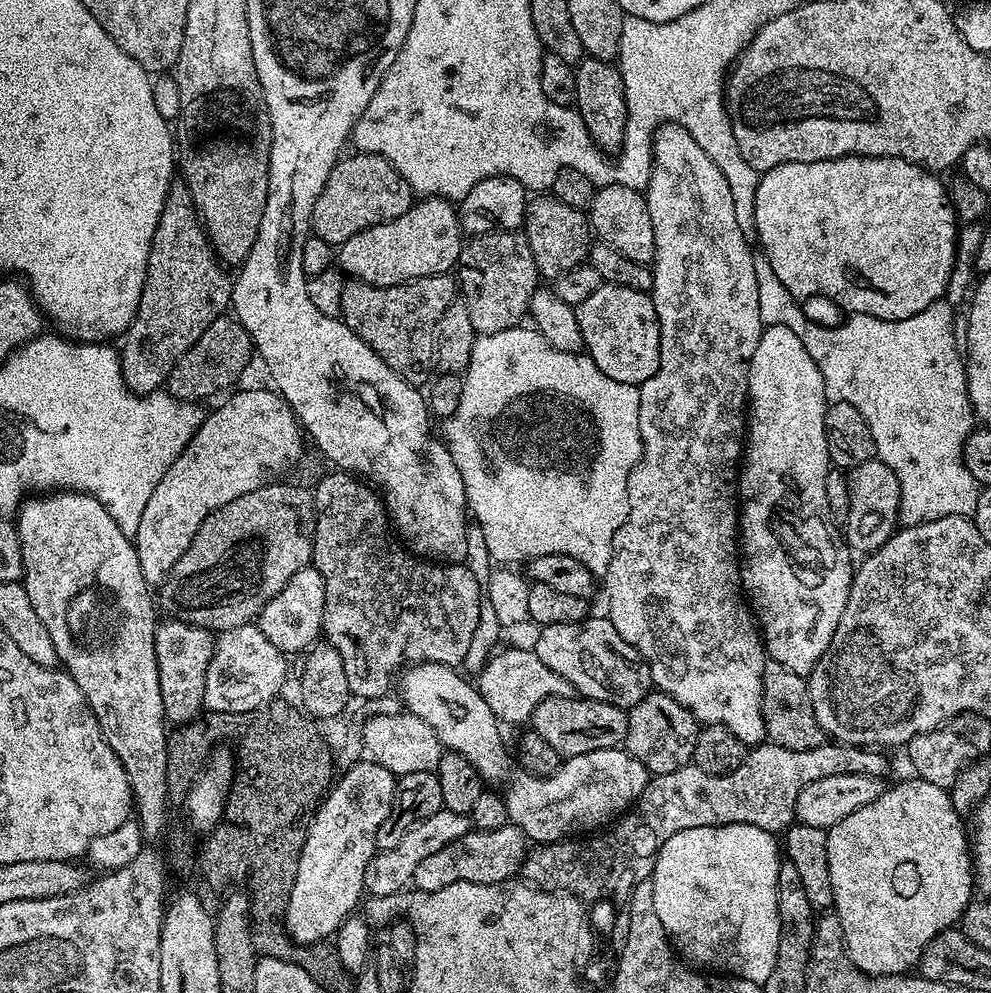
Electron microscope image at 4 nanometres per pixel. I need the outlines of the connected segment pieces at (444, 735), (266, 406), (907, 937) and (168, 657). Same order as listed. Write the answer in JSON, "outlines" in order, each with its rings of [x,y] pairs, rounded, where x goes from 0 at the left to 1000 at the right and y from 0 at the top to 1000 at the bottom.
{"outlines":[[[[417,669],[402,681],[402,697],[408,704],[407,712],[416,720],[426,723],[445,749],[454,757],[466,759],[482,775],[484,784],[496,792],[505,792],[517,775],[509,745],[505,742],[507,730],[490,711],[483,692],[468,681],[463,681],[455,669]]],[[[252,391],[244,393],[232,400],[215,416],[212,415],[201,433],[194,439],[193,445],[186,450],[184,457],[170,471],[151,497],[151,506],[147,506],[147,514],[143,514],[143,522],[139,526],[139,534],[135,541],[139,570],[143,570],[143,582],[150,590],[160,590],[172,578],[176,566],[188,558],[196,538],[204,530],[204,526],[216,514],[228,510],[228,506],[236,506],[236,502],[244,502],[252,493],[265,490],[273,481],[295,470],[305,459],[307,441],[302,424],[295,411],[286,399],[275,392]]],[[[927,783],[919,784],[912,785],[901,794],[900,791],[893,793],[892,799],[882,804],[878,812],[870,812],[870,816],[862,816],[862,820],[854,820],[850,828],[835,835],[834,864],[838,868],[842,920],[850,928],[852,953],[856,964],[860,967],[860,972],[873,983],[910,983],[919,980],[927,972],[928,961],[935,955],[937,949],[948,939],[958,938],[983,905],[983,867],[979,861],[979,842],[976,837],[973,839],[974,827],[963,816],[958,795],[948,794]]],[[[173,622],[158,627],[155,638],[157,666],[161,680],[161,698],[165,708],[165,720],[175,730],[185,731],[199,724],[198,717],[208,705],[210,672],[216,656],[216,640],[208,632],[201,632]]]]}

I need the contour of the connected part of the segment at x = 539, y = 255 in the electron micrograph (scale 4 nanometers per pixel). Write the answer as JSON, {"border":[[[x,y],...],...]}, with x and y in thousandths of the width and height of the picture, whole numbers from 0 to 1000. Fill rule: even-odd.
{"border":[[[545,195],[534,204],[529,217],[527,231],[535,244],[535,252],[539,256],[539,264],[546,279],[560,280],[579,272],[593,261],[595,249],[595,222],[586,210],[571,207],[571,203],[562,201],[556,195]]]}

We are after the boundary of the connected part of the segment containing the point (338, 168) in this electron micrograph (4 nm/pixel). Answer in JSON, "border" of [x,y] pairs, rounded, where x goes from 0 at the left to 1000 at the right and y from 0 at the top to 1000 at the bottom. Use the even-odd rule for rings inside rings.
{"border":[[[372,153],[354,156],[340,160],[315,212],[314,237],[336,248],[347,246],[349,240],[357,240],[357,236],[373,228],[381,228],[402,220],[402,216],[410,216],[410,211],[414,211],[418,204],[415,187],[410,179],[406,179],[406,175],[402,175],[402,171],[398,171],[398,167],[394,167],[394,163],[390,163],[390,159]]]}

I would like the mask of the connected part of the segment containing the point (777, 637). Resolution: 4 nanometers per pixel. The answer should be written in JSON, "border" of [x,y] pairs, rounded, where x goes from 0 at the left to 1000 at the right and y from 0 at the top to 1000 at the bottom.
{"border":[[[776,326],[768,333],[765,340],[765,348],[761,348],[761,361],[755,370],[755,410],[753,412],[753,446],[749,451],[749,466],[745,472],[745,563],[747,566],[747,591],[753,597],[754,603],[758,605],[761,612],[761,619],[765,625],[765,631],[769,637],[771,646],[771,655],[775,665],[785,667],[789,671],[793,671],[793,675],[801,675],[801,679],[809,682],[815,682],[821,675],[821,671],[829,663],[829,659],[834,655],[834,651],[838,651],[838,642],[842,642],[842,634],[846,634],[846,626],[850,622],[850,614],[854,614],[854,606],[858,598],[858,590],[860,589],[860,581],[862,579],[862,568],[856,565],[858,561],[857,553],[854,551],[853,545],[846,539],[845,533],[839,524],[839,518],[836,516],[834,481],[838,472],[838,464],[836,461],[836,450],[834,449],[834,429],[831,428],[831,418],[836,412],[834,400],[831,397],[831,382],[825,373],[825,369],[821,365],[821,361],[817,361],[817,352],[813,352],[813,348],[809,348],[809,340],[805,340],[805,336],[801,336],[801,332],[797,332],[793,328],[785,328],[784,326]]]}

